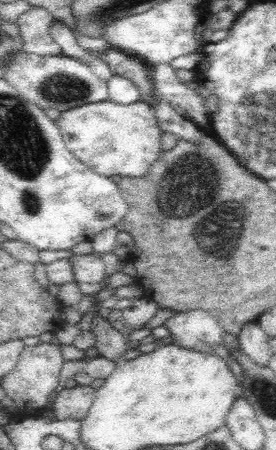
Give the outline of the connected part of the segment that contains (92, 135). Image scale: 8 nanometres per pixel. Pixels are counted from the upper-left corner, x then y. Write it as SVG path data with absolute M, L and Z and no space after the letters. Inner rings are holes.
M109 99L98 103L87 103L74 109L61 112L55 121L67 149L83 164L99 171L101 175L121 177L145 176L151 165L162 152L161 136L163 131L156 119L154 107L143 101L130 105L120 105Z

